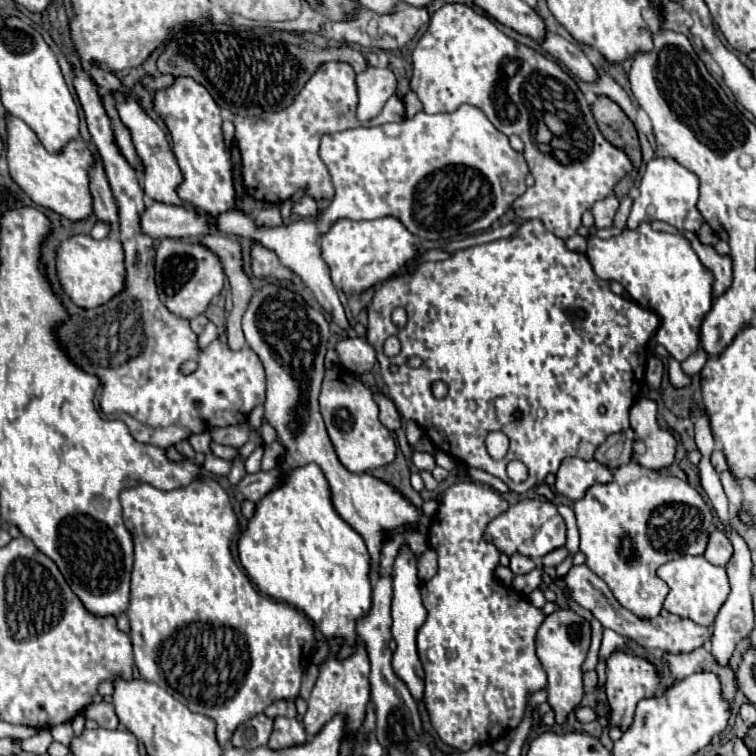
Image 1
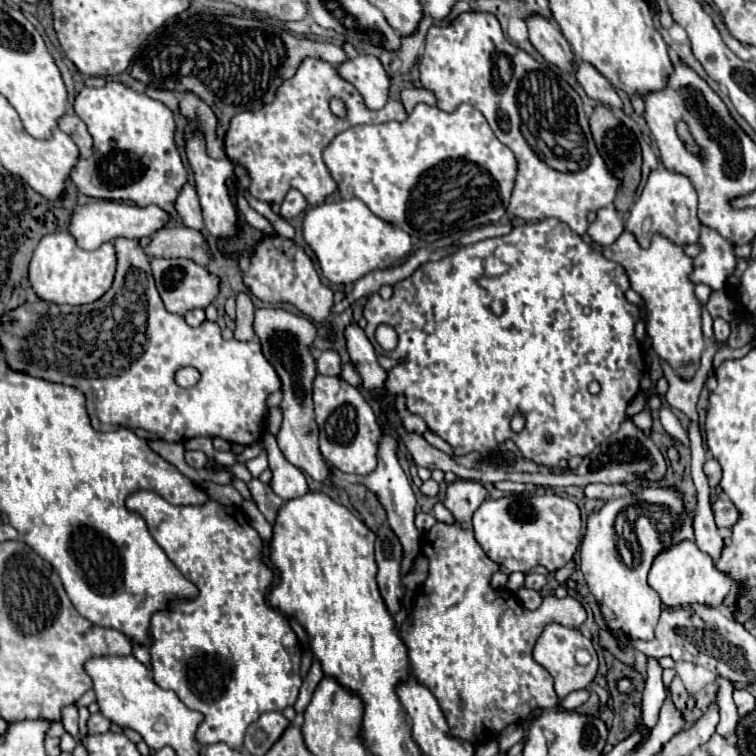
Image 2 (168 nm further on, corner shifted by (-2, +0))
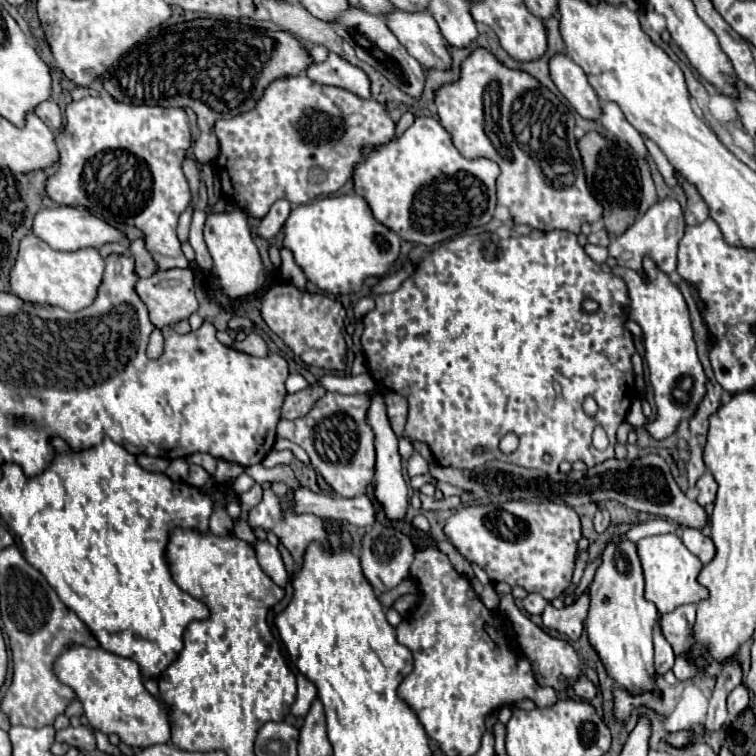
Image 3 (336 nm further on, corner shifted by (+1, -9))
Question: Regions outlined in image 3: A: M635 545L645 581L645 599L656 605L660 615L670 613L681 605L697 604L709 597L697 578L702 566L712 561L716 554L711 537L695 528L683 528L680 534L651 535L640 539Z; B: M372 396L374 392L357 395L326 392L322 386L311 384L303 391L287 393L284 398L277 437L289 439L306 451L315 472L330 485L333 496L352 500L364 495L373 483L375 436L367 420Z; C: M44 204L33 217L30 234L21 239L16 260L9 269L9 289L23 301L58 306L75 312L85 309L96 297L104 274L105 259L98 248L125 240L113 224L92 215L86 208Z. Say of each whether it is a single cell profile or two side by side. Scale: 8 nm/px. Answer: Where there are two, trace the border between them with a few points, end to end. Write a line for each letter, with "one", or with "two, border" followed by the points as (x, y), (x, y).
A: two, border (680, 534), (681, 542), (703, 564)
B: two, border (327, 392), (304, 416), (291, 419), (281, 418)
C: two, border (30, 233), (43, 240), (51, 248), (57, 250), (76, 250), (83, 246), (97, 248)

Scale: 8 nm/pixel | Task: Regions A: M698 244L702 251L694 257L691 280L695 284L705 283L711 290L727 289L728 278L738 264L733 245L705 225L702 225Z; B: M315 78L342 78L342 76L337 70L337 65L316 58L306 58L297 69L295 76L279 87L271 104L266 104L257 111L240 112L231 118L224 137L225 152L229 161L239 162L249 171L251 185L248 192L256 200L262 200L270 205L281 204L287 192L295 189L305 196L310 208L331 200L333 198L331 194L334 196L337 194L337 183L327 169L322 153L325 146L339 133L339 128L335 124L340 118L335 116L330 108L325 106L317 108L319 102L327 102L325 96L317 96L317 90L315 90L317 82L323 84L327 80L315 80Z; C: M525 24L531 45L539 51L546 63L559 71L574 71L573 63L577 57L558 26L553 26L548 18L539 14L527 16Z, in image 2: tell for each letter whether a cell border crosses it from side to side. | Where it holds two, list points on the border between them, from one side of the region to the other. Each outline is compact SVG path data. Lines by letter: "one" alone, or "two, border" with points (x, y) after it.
A: one
B: one
C: one

